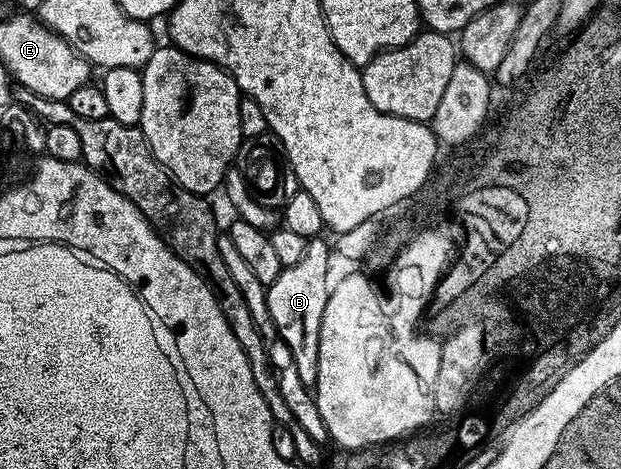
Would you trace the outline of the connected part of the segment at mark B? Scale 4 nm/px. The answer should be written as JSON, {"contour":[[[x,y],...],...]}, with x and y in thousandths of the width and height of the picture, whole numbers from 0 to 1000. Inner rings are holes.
{"contour":[[[510,505],[496,512],[493,539],[486,557],[452,574],[448,591],[432,614],[432,657],[438,689],[444,695],[444,714],[467,744],[467,761],[473,787],[480,787],[480,804],[486,804],[490,819],[498,829],[507,827],[512,804],[512,727],[515,725],[515,704],[519,701],[519,667],[525,667],[525,642],[531,618],[531,595],[528,603],[528,535],[531,544],[531,518],[522,505]]]}

